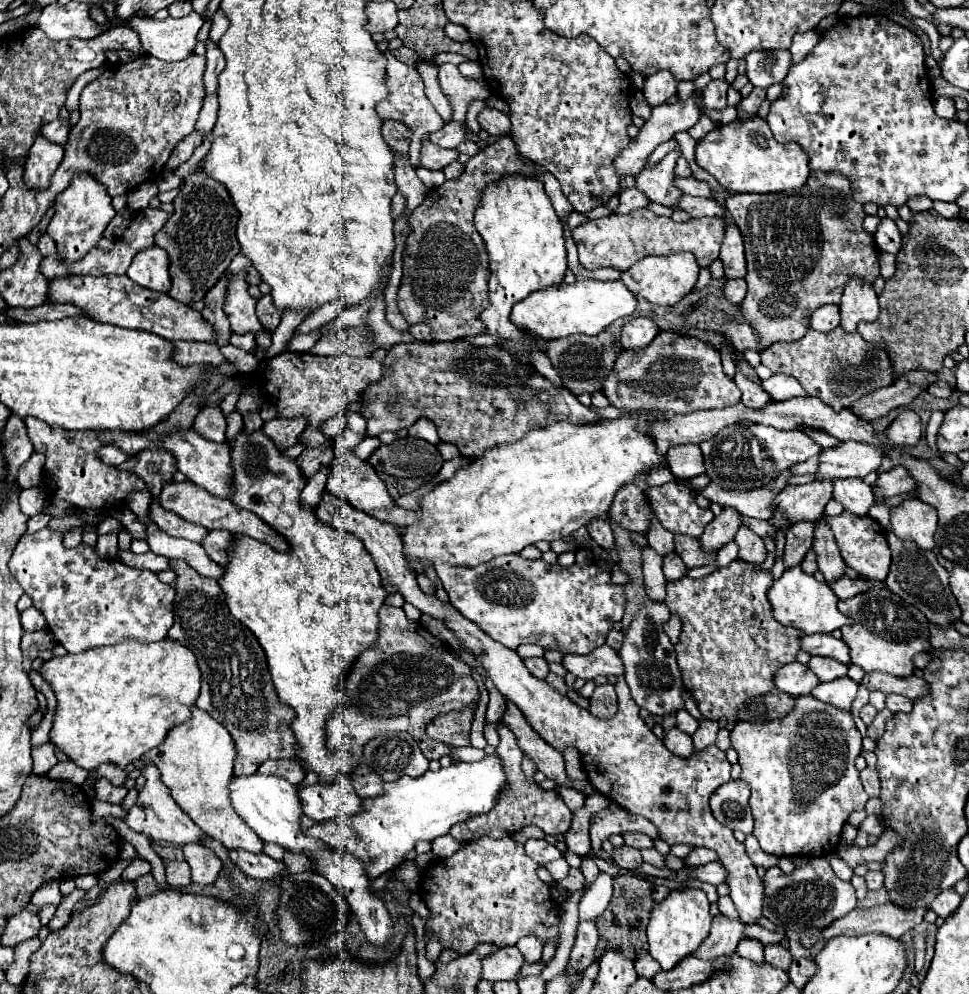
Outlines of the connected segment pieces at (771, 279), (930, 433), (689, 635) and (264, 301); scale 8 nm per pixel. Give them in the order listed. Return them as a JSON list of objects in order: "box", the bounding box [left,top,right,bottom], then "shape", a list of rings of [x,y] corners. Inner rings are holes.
[{"box":[727,171,879,347],"shape":[[[811,171],[807,183],[799,191],[769,193],[769,195],[743,195],[733,193],[727,197],[727,211],[735,219],[747,257],[747,295],[743,299],[743,315],[751,327],[769,347],[777,341],[797,341],[809,329],[811,313],[827,303],[839,303],[845,283],[849,279],[861,279],[873,285],[879,277],[879,251],[875,249],[873,235],[863,229],[865,211],[863,205],[851,197],[851,187],[843,175]]]},{"box":[925,411,944,456],"shape":[[[942,411],[933,412],[928,422],[925,433],[927,444],[936,453],[937,456],[942,456],[942,454],[940,453],[940,451],[936,446],[936,436],[943,419],[944,419],[944,412]]]},{"box":[665,559,805,723],"shape":[[[739,559],[701,579],[683,577],[679,581],[667,583],[665,603],[675,615],[679,615],[683,623],[683,633],[679,637],[679,643],[675,645],[677,663],[683,673],[683,685],[685,691],[689,691],[695,699],[705,719],[719,721],[721,717],[727,717],[729,723],[737,723],[737,709],[745,701],[769,693],[775,687],[775,671],[779,671],[779,667],[787,663],[793,663],[801,649],[801,637],[805,633],[795,627],[785,627],[773,617],[773,607],[767,599],[767,591],[771,585],[773,575],[769,569],[763,571],[759,565]]]},{"box":[257,295,281,329],"shape":[[[263,295],[259,301],[257,301],[257,317],[261,321],[261,325],[265,329],[277,329],[279,321],[281,321],[281,315],[279,311],[275,311],[275,307],[271,307],[271,297],[269,295]]]}]

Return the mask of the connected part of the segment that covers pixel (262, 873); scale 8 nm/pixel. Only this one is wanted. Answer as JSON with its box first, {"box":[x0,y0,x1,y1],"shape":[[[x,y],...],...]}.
{"box":[229,851,285,883],"shape":[[[229,851],[233,863],[251,879],[273,883],[277,875],[285,869],[283,861],[275,861],[267,855],[251,855],[249,851]]]}

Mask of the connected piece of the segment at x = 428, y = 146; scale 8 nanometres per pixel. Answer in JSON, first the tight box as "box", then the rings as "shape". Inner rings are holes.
{"box":[421,143,457,169],"shape":[[[423,143],[423,149],[421,149],[421,165],[425,169],[443,169],[447,167],[449,163],[453,163],[457,159],[457,151],[451,151],[451,149],[441,149],[441,147],[435,147],[433,143]]]}

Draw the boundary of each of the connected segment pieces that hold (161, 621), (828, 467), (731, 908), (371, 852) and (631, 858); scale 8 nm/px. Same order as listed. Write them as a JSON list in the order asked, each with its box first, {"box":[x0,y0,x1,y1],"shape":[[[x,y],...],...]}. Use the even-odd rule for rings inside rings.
[{"box":[9,529,175,653],"shape":[[[41,529],[33,535],[23,535],[11,555],[9,571],[19,581],[23,591],[33,599],[33,605],[45,615],[47,627],[55,641],[69,653],[85,651],[97,645],[121,643],[127,637],[143,639],[145,643],[159,641],[167,635],[173,623],[175,589],[159,581],[157,573],[129,567],[117,559],[101,559],[91,547],[79,545],[77,549],[63,547],[63,535],[51,529]]]},{"box":[817,441,883,479],"shape":[[[843,441],[839,447],[831,447],[831,449],[823,449],[819,455],[819,471],[817,471],[817,479],[847,479],[847,477],[865,477],[873,471],[879,469],[883,459],[883,451],[875,445],[869,443],[861,443],[861,441]]]},{"box":[717,896,739,919],"shape":[[[729,896],[719,897],[717,902],[719,911],[731,919],[739,919],[735,905]]]},{"box":[307,753,507,879],"shape":[[[497,753],[485,755],[485,759],[477,763],[451,763],[439,771],[427,771],[421,777],[403,775],[393,783],[385,783],[385,795],[363,799],[363,811],[359,815],[319,823],[307,829],[307,835],[323,839],[325,845],[335,851],[351,851],[363,859],[369,879],[377,879],[385,871],[401,865],[417,841],[433,841],[447,835],[453,825],[473,815],[489,813],[507,789],[507,783],[505,763]]]},{"box":[615,845,643,869],"shape":[[[627,845],[615,849],[615,861],[623,869],[637,869],[637,867],[643,865],[641,851],[639,849],[633,849],[633,847],[627,847]]]}]

